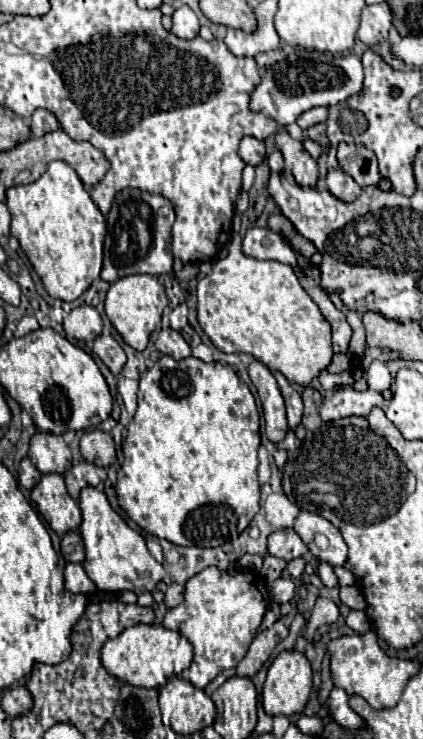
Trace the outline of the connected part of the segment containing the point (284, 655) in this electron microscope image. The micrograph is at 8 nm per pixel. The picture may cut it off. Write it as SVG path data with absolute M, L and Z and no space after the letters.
M281 651L275 661L271 663L269 671L267 671L267 679L263 685L263 709L267 715L275 717L275 715L295 715L301 713L303 707L307 705L309 693L311 693L311 683L313 683L313 675L311 675L311 665L307 661L307 657L301 651Z

